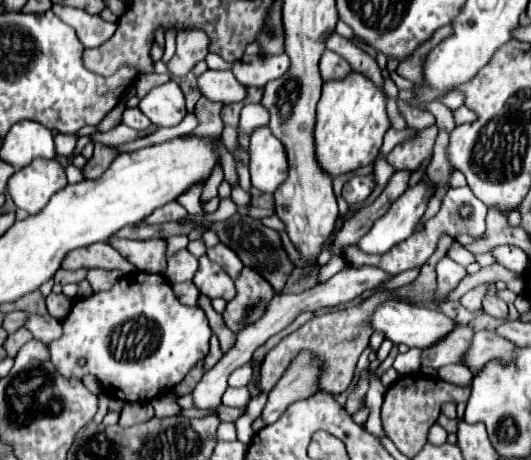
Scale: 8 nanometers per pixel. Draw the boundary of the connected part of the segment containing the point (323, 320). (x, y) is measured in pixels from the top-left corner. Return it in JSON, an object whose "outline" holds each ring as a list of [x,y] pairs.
{"outline":[[[381,291],[369,299],[365,299],[363,303],[359,303],[357,307],[349,307],[337,313],[325,313],[325,315],[315,315],[309,323],[305,323],[301,329],[297,329],[295,333],[287,335],[275,349],[271,349],[267,353],[267,357],[261,363],[261,389],[265,393],[269,393],[275,383],[281,379],[283,371],[289,367],[291,359],[301,351],[301,349],[309,349],[315,355],[319,355],[325,361],[323,367],[323,375],[321,375],[321,391],[327,391],[331,395],[337,395],[341,391],[345,391],[353,379],[353,371],[355,371],[355,363],[359,359],[359,355],[363,353],[363,349],[369,345],[369,337],[371,337],[371,329],[367,329],[363,325],[363,321],[367,317],[371,317],[371,309],[375,309],[375,305],[383,305],[383,301],[403,301],[403,303],[411,303],[409,299],[401,299],[389,291]]]}

